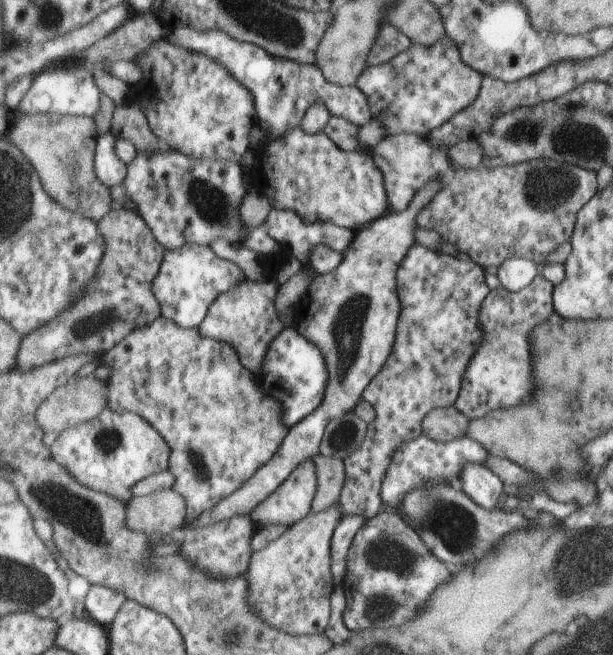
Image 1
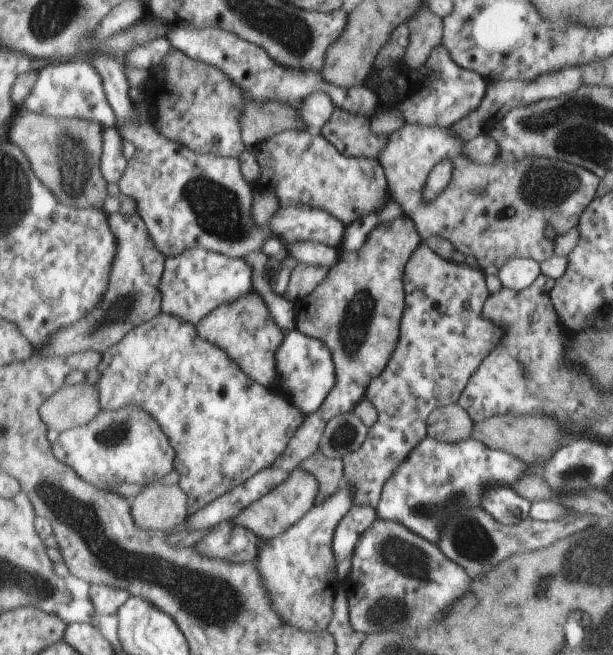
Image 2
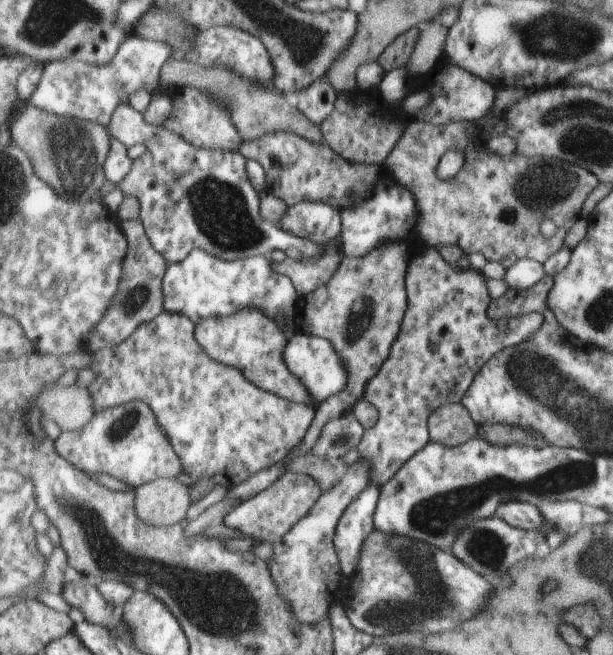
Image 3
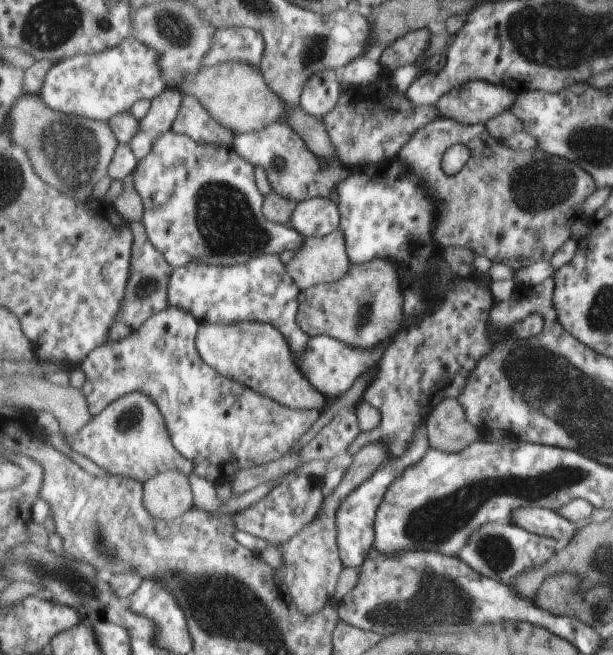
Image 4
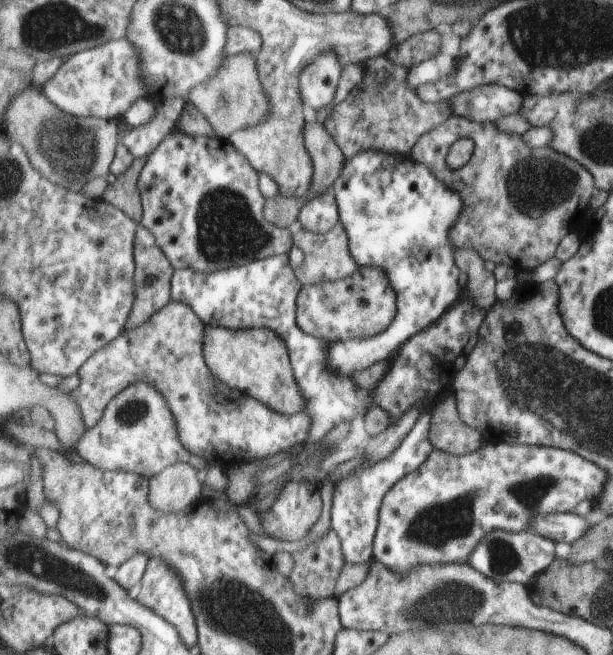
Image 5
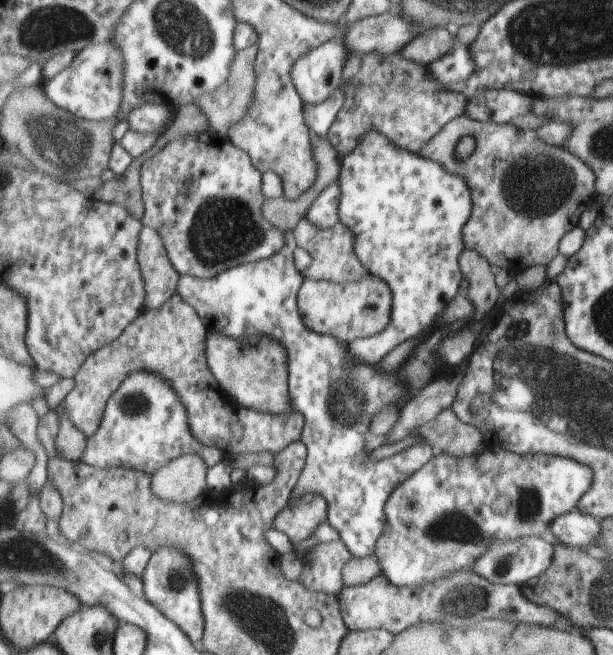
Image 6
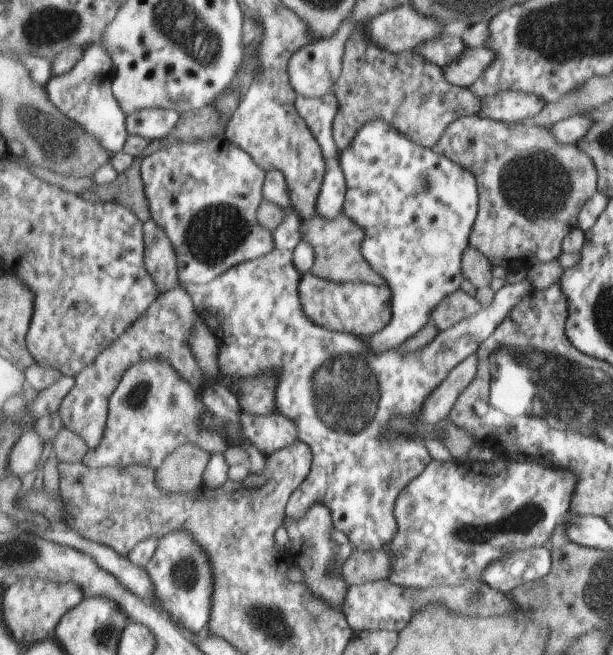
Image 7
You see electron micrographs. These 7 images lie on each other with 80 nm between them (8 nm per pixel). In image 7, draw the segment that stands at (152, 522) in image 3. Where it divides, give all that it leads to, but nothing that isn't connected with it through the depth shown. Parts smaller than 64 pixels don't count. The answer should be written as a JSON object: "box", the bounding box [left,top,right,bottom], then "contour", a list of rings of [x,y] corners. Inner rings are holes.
{"box":[156,444,210,494],"contour":[[[186,444],[156,469],[156,483],[171,494],[197,492],[205,487],[204,472],[209,460],[210,452],[200,446]]]}

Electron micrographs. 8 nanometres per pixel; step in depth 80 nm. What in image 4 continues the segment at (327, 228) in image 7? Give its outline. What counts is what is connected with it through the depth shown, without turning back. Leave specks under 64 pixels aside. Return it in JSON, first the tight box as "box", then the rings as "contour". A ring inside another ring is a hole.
{"box":[283,228,353,291],"contour":[[[341,228],[320,239],[305,238],[304,247],[296,254],[296,257],[293,257],[291,262],[283,264],[287,274],[293,278],[293,282],[297,283],[299,289],[304,291],[317,285],[335,282],[350,271],[353,264],[347,252],[346,234]]]}

